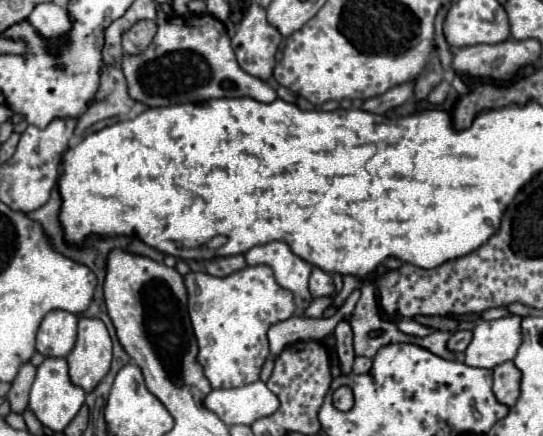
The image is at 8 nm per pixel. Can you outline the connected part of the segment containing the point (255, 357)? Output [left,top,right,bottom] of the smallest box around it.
[184,266,296,388]

